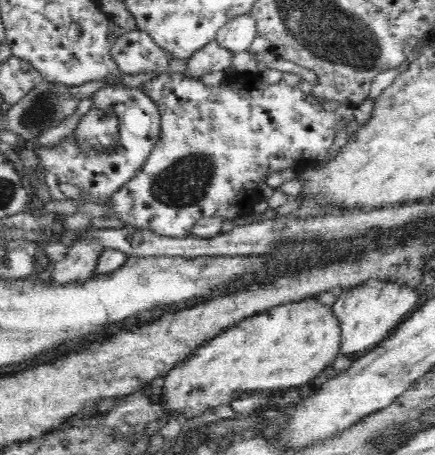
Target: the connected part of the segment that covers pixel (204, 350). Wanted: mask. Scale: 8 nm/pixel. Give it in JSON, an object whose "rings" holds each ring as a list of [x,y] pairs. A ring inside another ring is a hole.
{"rings":[[[314,297],[306,298],[302,302],[288,302],[258,313],[254,318],[241,320],[193,350],[182,362],[177,362],[176,368],[172,368],[172,372],[164,376],[161,395],[154,399],[152,406],[156,413],[159,408],[163,410],[158,413],[159,422],[168,422],[170,413],[181,420],[200,416],[210,418],[210,412],[214,408],[230,405],[230,402],[244,394],[269,394],[277,389],[317,383],[318,380],[314,378],[321,374],[339,353],[339,326],[337,318],[331,313],[331,307]]]}

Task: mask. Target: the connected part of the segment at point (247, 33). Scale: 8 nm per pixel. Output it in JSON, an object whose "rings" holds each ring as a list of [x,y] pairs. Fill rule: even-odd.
{"rings":[[[244,14],[222,26],[216,34],[215,41],[235,55],[238,52],[250,51],[249,46],[257,34],[254,19],[250,14]]]}

